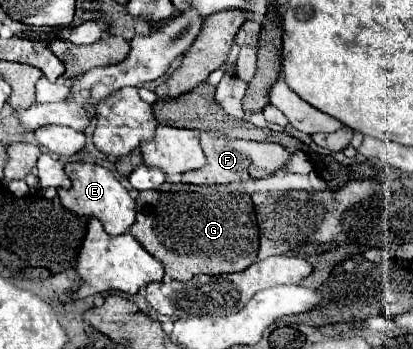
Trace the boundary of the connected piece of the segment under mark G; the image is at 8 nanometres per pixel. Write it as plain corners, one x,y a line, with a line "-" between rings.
141,191
135,199
137,219
131,235
157,257
165,273
177,281
189,281
199,273
219,275
247,269
257,259
259,229
255,209
245,193
201,191

